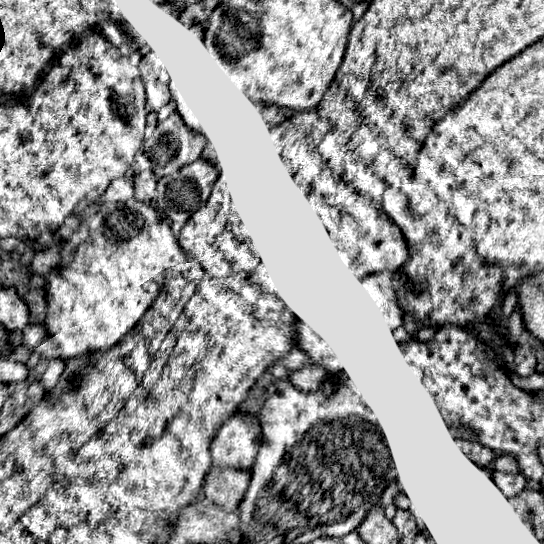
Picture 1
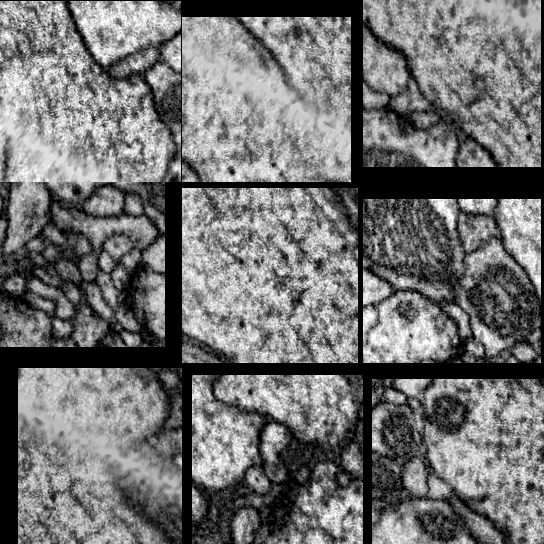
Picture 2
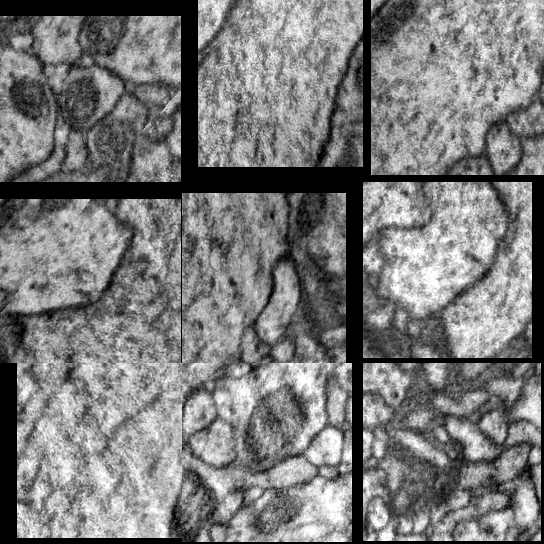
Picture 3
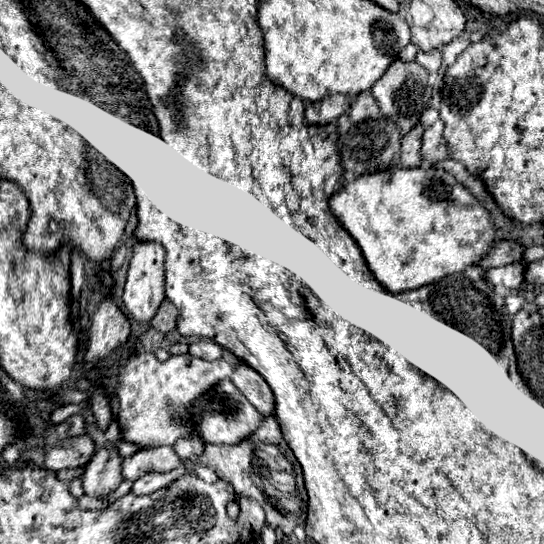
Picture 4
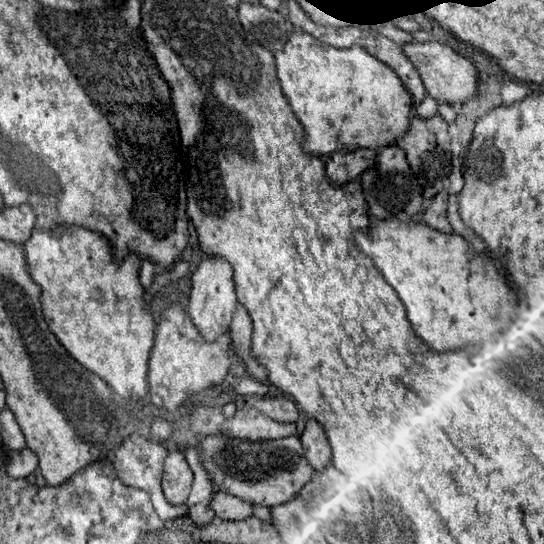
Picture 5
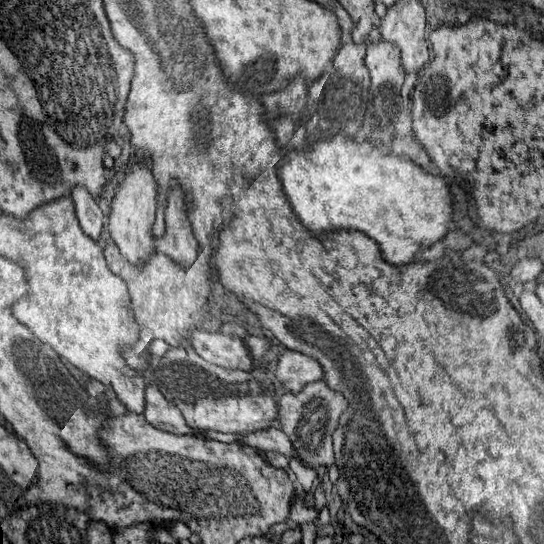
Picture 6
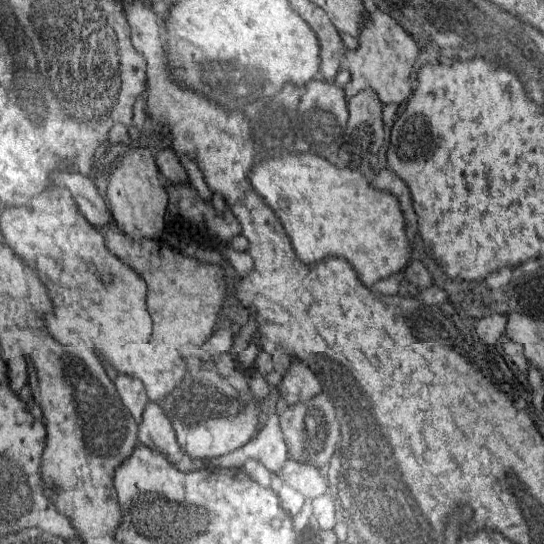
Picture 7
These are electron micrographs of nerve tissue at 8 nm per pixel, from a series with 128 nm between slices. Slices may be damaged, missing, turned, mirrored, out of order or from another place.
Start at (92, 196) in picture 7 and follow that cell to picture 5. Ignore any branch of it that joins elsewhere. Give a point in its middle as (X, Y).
(146, 275)

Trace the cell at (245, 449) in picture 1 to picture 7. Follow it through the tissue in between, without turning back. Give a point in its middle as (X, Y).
(299, 385)

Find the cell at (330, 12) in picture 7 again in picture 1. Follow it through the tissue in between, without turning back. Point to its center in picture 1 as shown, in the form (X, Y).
(153, 70)

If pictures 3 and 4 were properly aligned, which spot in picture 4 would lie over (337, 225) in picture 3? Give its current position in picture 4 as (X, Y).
(96, 223)

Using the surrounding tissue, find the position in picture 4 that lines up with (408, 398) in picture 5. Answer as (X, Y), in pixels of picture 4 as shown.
(351, 371)

